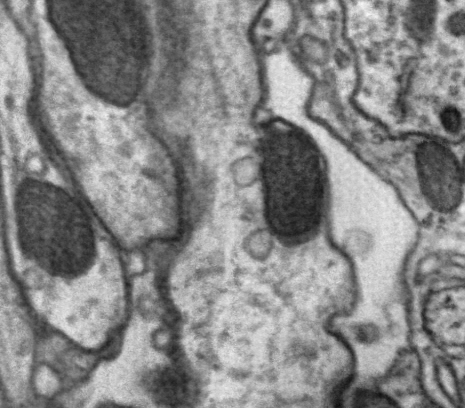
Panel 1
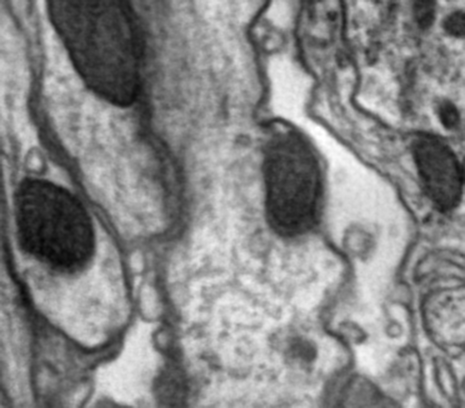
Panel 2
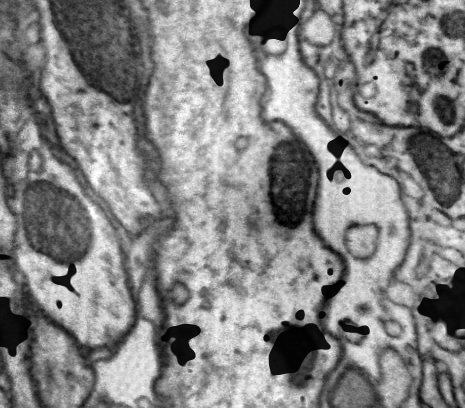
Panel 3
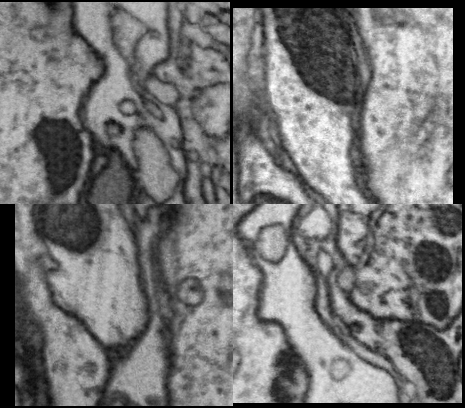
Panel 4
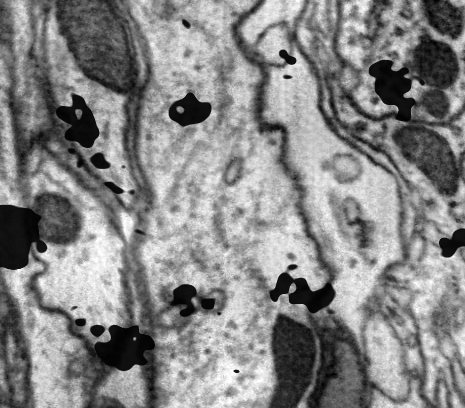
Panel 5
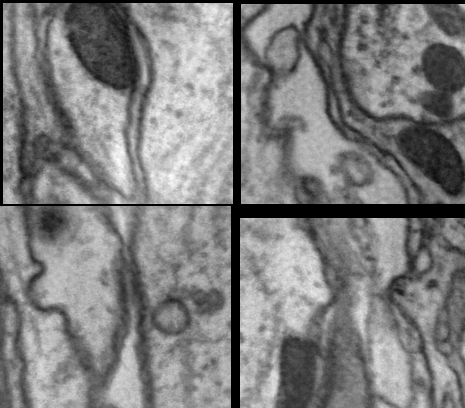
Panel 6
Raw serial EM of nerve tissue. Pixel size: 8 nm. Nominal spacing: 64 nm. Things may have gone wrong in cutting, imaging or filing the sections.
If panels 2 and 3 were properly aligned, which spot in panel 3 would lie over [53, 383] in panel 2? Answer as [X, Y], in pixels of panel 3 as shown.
[53, 383]

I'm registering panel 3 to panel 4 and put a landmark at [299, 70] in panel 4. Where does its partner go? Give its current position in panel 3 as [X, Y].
[79, 63]

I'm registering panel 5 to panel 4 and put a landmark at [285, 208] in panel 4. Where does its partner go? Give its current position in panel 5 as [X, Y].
[288, 10]

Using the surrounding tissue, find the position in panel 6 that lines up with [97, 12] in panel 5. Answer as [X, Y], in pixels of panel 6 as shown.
[100, 14]

